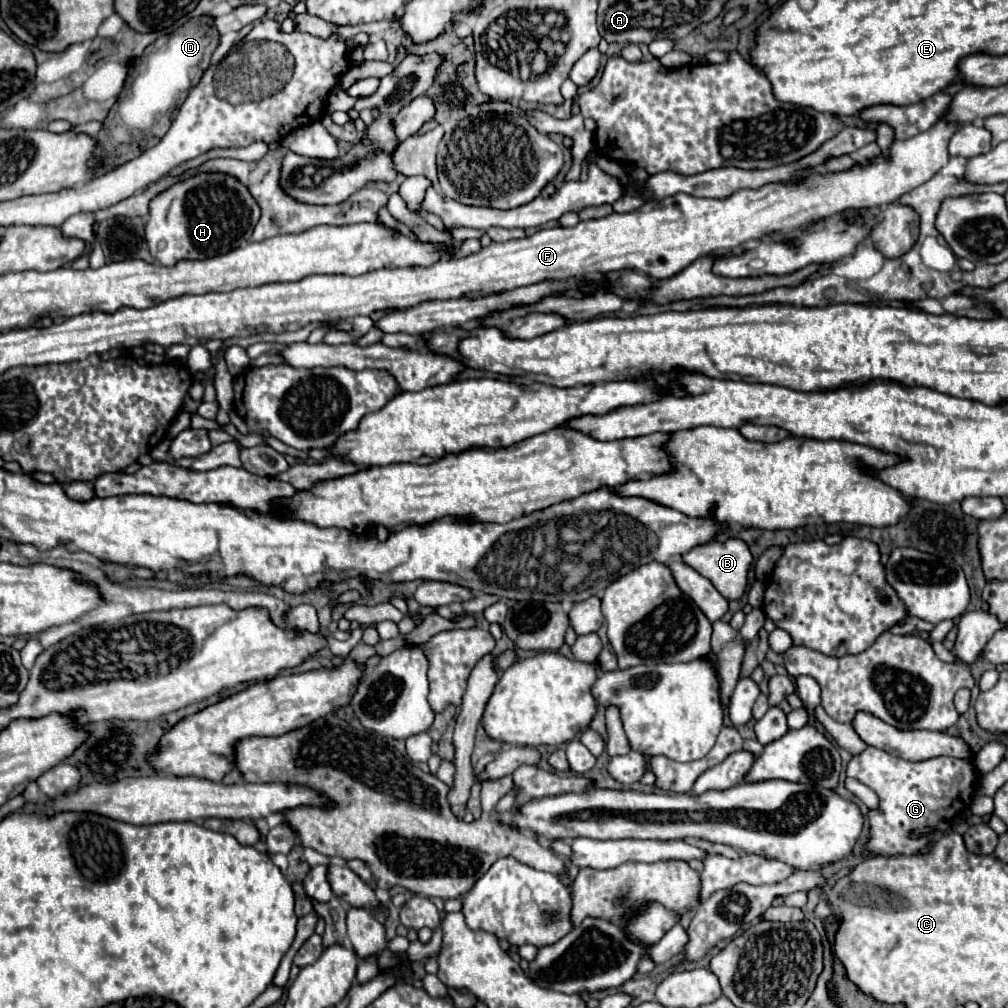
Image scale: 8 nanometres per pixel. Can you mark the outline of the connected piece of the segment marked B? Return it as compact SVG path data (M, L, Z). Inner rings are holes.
M726 539L726 541L712 541L706 545L698 545L692 551L684 553L682 561L692 569L696 569L706 579L710 579L712 585L718 589L718 593L724 595L728 601L736 601L744 595L748 583L748 569L752 565L752 555L742 539Z

